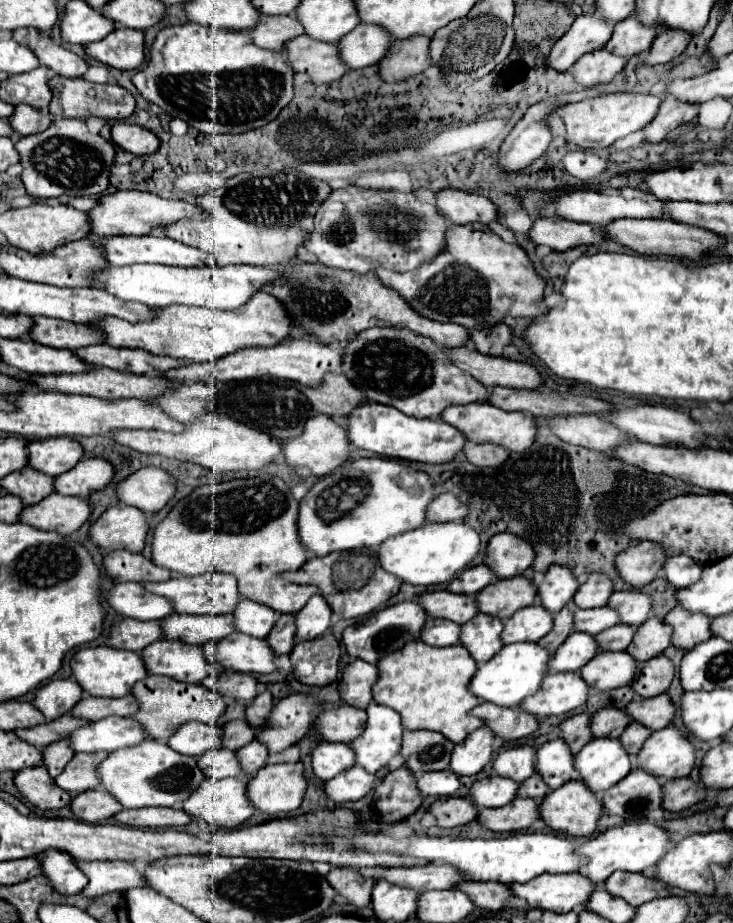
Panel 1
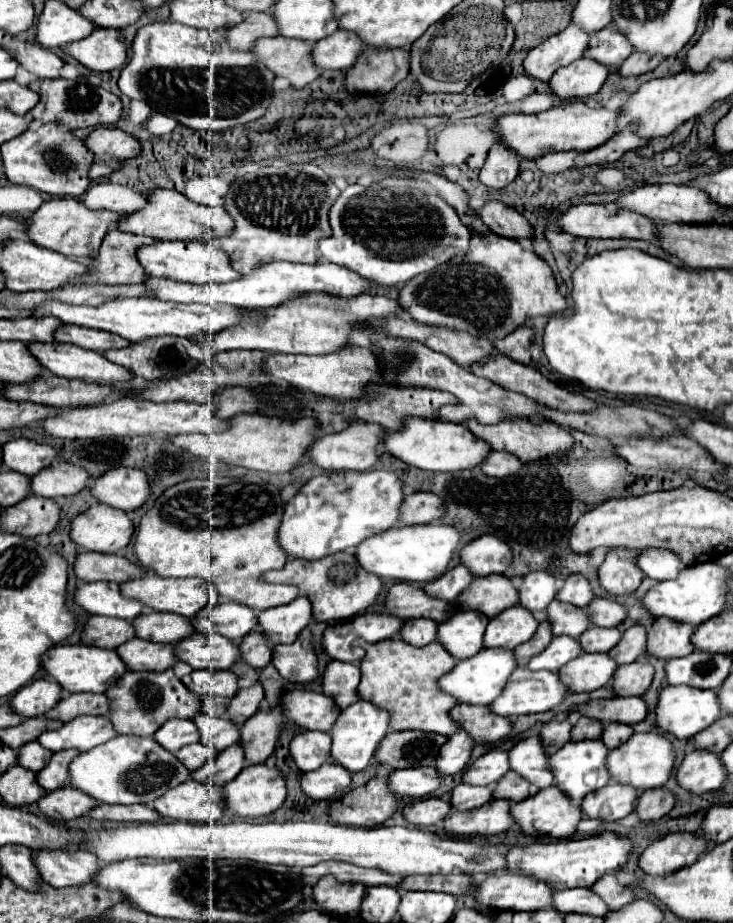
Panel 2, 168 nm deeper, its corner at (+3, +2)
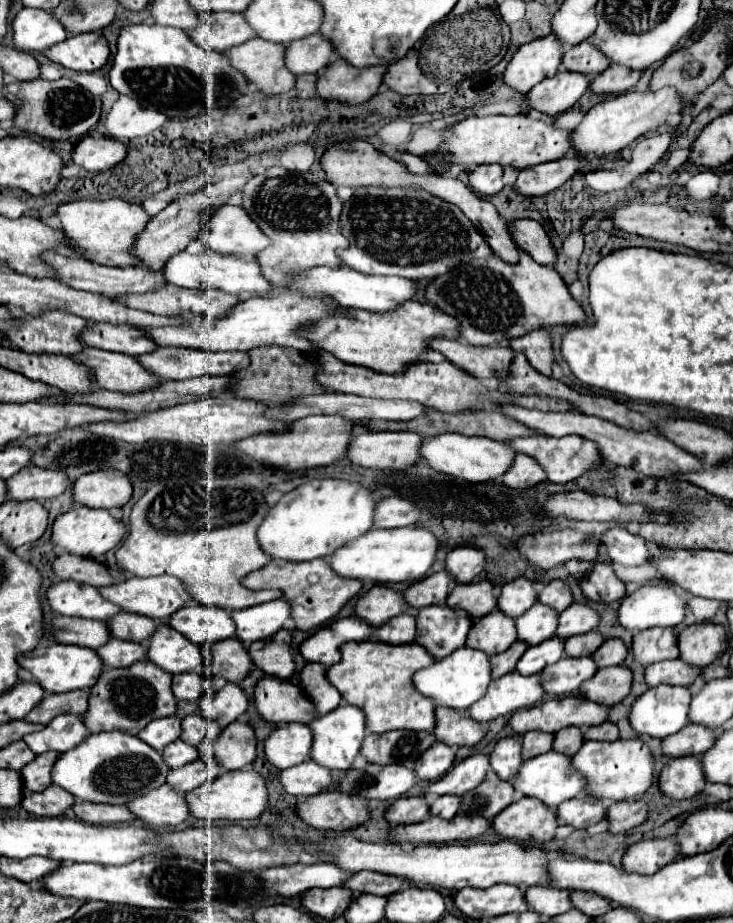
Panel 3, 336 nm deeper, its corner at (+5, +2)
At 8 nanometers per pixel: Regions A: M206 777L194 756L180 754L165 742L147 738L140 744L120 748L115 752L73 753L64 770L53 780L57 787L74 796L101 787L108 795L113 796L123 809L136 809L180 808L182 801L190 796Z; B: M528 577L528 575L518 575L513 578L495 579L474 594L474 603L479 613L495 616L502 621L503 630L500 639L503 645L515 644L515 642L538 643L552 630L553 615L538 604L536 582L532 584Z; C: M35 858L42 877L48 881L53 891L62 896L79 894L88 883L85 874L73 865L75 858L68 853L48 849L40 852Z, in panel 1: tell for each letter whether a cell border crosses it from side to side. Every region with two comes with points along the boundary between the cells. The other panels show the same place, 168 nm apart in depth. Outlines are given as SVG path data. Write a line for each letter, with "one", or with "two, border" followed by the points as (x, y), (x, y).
A: two, border (107, 753), (95, 767), (96, 778), (100, 786)
B: two, border (536, 602), (518, 609), (502, 622)
C: one

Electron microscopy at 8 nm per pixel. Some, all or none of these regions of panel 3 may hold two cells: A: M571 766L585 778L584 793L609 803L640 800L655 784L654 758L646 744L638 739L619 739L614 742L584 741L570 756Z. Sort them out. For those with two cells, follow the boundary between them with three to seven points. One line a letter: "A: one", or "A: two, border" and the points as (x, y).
A: one

